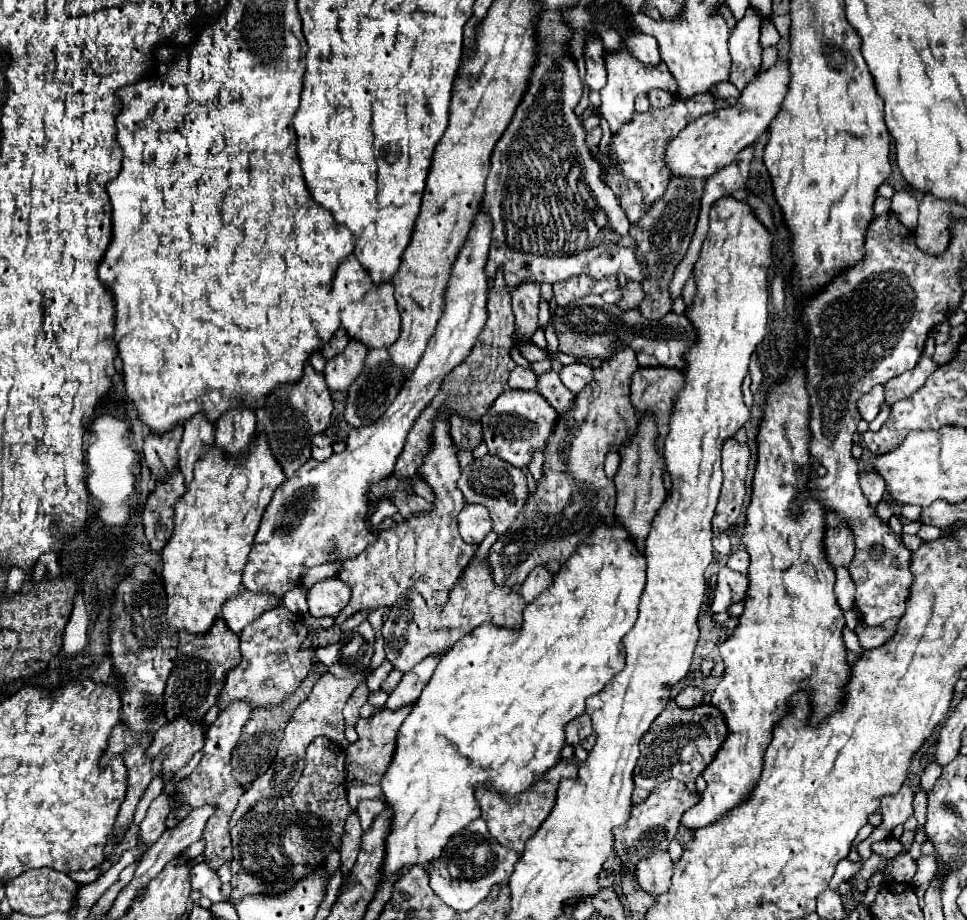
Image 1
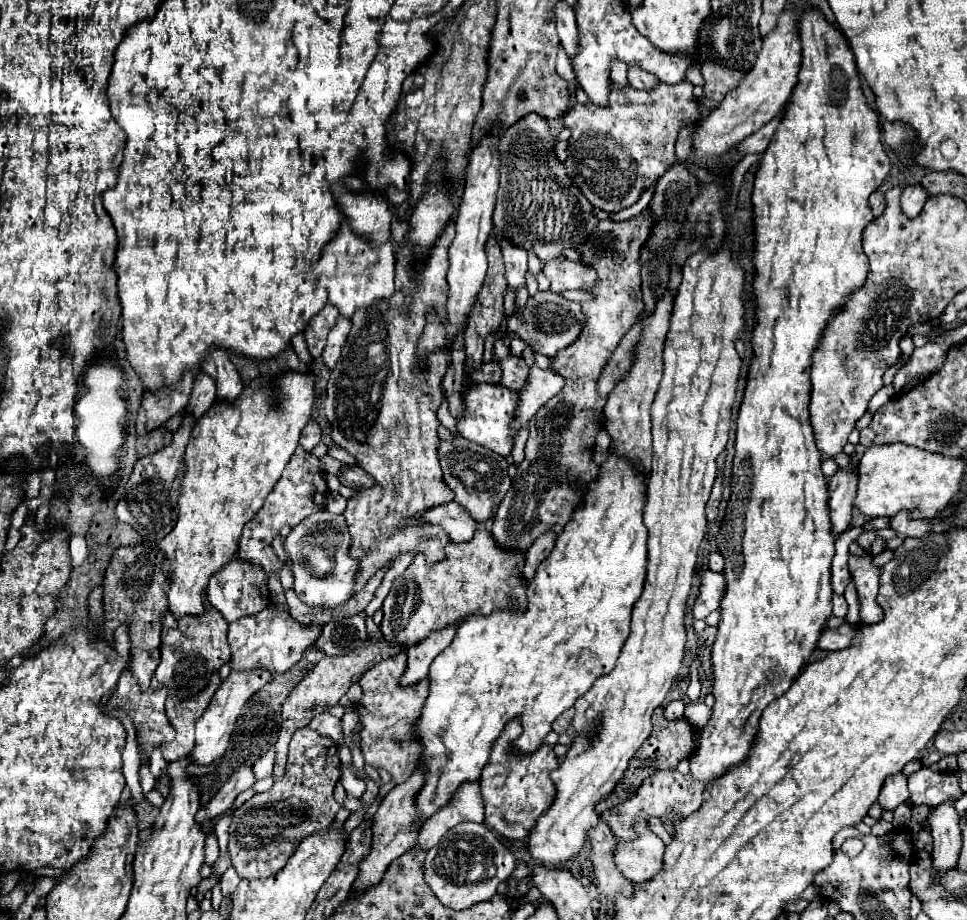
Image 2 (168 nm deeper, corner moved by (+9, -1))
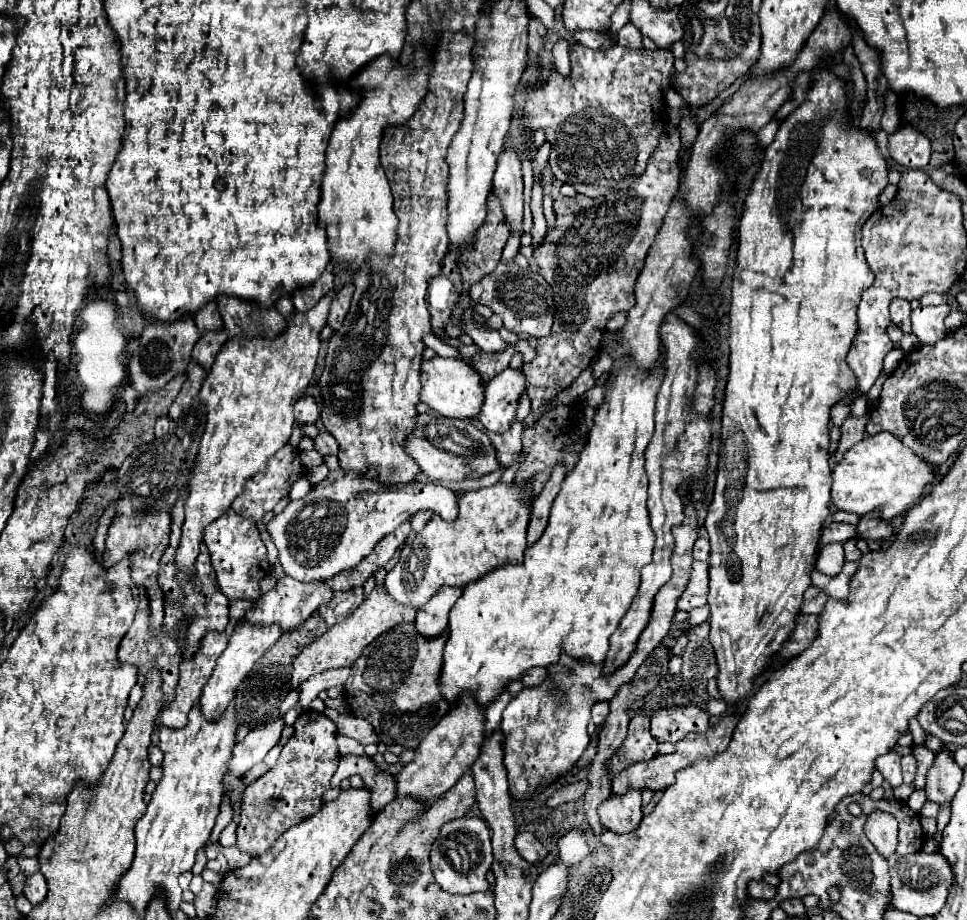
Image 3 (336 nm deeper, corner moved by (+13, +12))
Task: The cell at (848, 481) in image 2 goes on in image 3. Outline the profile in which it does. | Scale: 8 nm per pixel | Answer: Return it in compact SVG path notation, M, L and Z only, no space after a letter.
M870 413L862 415L862 417L854 417L854 415L848 415L846 421L842 423L842 437L840 437L840 445L838 445L838 451L836 455L832 457L832 461L838 461L842 459L842 455L846 453L846 449L850 449L854 443L858 443L864 433L866 433L866 423L870 421Z

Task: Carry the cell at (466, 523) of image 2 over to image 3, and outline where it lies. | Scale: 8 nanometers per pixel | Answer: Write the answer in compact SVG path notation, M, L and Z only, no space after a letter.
M368 467L366 475L358 475L356 471L330 471L324 481L314 485L306 497L290 501L282 513L278 513L272 521L268 521L266 529L272 535L272 541L278 549L278 561L286 575L308 583L308 581L326 581L332 579L334 575L354 569L370 551L376 547L376 543L392 533L400 523L404 523L408 517L414 513L428 509L436 515L442 515L442 519L450 521L458 515L458 505L456 505L456 493L450 489L436 485L436 483L398 483L394 485L382 485L378 483L378 473L374 467Z

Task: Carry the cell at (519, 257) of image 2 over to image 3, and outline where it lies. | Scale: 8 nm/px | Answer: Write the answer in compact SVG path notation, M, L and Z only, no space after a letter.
M504 149L498 155L498 167L494 173L494 193L502 199L502 207L508 215L508 225L510 229L518 229L520 233L524 233L522 229L522 165L520 165L520 155L514 149Z

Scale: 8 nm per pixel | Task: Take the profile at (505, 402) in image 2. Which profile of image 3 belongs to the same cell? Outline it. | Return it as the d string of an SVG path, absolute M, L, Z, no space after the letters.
M424 359L420 367L420 381L422 381L422 391L420 391L420 401L426 403L428 407L436 409L440 415L454 417L454 419L472 419L478 415L482 399L484 399L484 387L480 381L480 375L472 371L472 367L462 361L462 359Z

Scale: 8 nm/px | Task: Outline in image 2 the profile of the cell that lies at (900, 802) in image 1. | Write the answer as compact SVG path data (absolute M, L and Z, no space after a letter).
M900 772L898 776L890 776L886 778L880 796L878 796L878 804L882 806L884 812L894 810L898 804L908 800L908 788L906 788L906 776Z

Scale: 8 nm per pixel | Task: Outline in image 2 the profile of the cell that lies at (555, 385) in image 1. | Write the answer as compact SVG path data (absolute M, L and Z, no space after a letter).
M508 356L500 362L500 366L502 366L502 380L500 380L502 386L506 386L514 392L520 392L522 388L526 388L530 366L522 358Z

